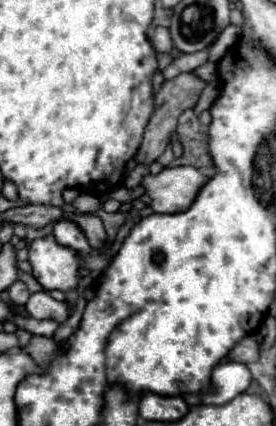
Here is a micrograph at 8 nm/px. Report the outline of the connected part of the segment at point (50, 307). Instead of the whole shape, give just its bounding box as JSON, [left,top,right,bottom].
[26,292,72,324]

